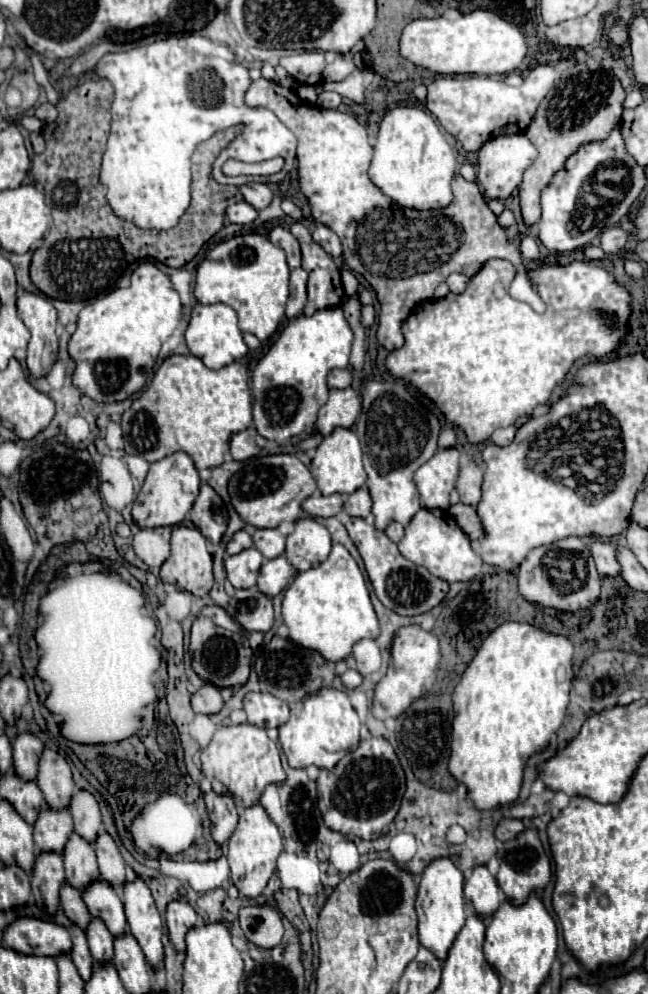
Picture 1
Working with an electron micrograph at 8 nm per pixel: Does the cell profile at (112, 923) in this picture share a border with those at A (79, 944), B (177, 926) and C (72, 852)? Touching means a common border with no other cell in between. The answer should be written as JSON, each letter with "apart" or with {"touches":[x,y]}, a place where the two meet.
{"A":"apart","B":"apart","C":{"touches":[89,883]}}

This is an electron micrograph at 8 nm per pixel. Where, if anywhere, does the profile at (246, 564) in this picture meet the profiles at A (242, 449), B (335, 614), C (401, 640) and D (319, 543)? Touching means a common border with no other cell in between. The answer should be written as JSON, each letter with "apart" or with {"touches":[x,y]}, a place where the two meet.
{"A":"apart","B":"apart","C":"apart","D":"apart"}

